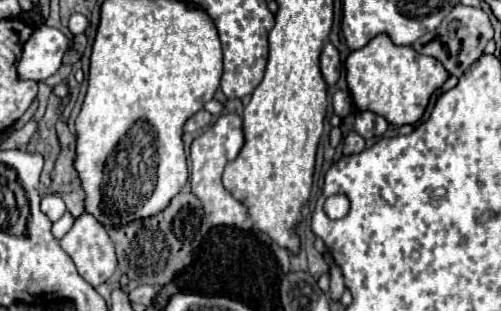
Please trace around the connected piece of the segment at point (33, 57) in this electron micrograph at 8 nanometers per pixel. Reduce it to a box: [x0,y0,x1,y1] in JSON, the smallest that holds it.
[16,25,68,81]

